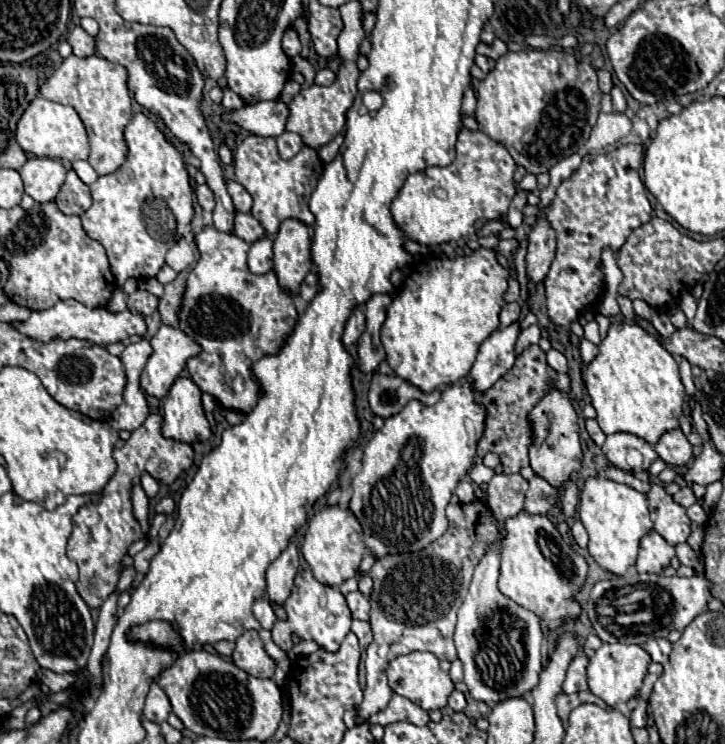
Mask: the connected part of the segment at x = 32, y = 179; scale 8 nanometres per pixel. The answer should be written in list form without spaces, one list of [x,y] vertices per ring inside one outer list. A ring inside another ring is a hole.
[[[29,157],[19,173],[25,183],[25,193],[37,203],[53,201],[65,179],[63,163],[47,157]]]

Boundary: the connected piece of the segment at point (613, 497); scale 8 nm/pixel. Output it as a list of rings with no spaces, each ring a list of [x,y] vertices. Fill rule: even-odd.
[[[589,477],[585,481],[579,495],[579,519],[589,533],[591,557],[615,575],[625,575],[635,565],[639,541],[653,529],[645,493],[603,477]]]

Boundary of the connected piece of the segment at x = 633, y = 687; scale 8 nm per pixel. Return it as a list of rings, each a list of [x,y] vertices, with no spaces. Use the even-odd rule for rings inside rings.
[[[605,643],[601,645],[595,655],[589,661],[587,677],[589,677],[589,691],[601,697],[609,707],[617,707],[621,703],[627,703],[631,697],[635,697],[643,685],[643,679],[647,675],[647,667],[651,663],[649,653],[639,645],[623,645],[623,643]]]

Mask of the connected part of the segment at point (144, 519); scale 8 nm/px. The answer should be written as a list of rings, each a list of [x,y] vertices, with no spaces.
[[[141,485],[133,487],[133,515],[139,521],[141,529],[147,533],[149,531],[149,499]]]

